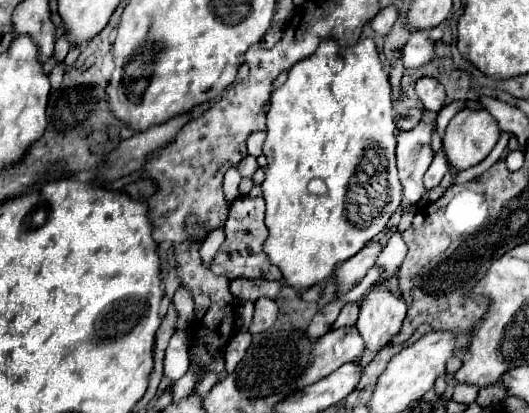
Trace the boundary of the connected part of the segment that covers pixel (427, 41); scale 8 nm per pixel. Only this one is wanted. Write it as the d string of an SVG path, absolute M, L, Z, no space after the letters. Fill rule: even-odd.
M413 30L403 48L403 68L417 68L435 58L435 42L427 30Z

